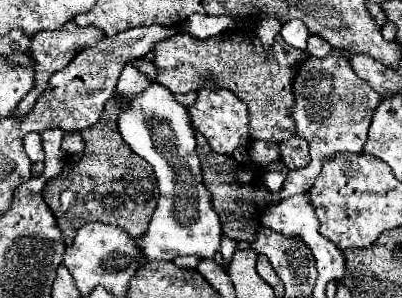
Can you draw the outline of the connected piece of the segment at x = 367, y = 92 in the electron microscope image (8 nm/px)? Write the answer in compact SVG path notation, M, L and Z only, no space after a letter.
M329 55L325 59L309 57L305 63L301 63L299 75L295 79L295 107L291 115L297 125L297 135L309 143L311 163L299 171L289 171L283 189L275 195L275 201L279 203L287 197L309 191L321 171L323 159L343 151L361 153L367 141L367 129L373 111L381 101L383 97L351 69L349 59L343 55Z

